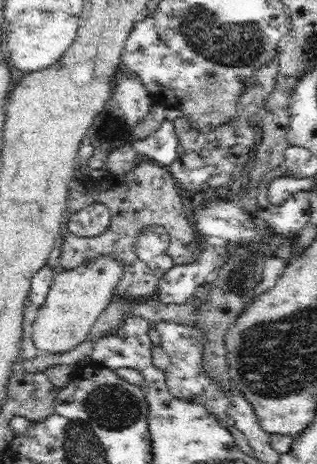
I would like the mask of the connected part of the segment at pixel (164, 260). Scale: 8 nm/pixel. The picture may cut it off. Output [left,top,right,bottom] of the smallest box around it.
[134,225,174,277]

